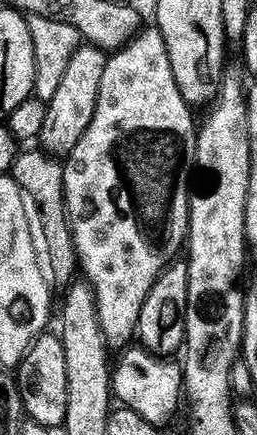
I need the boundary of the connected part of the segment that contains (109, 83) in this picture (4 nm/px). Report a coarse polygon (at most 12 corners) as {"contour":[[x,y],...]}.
{"contour":[[154,26],[62,161],[101,334],[187,239],[197,124]]}

